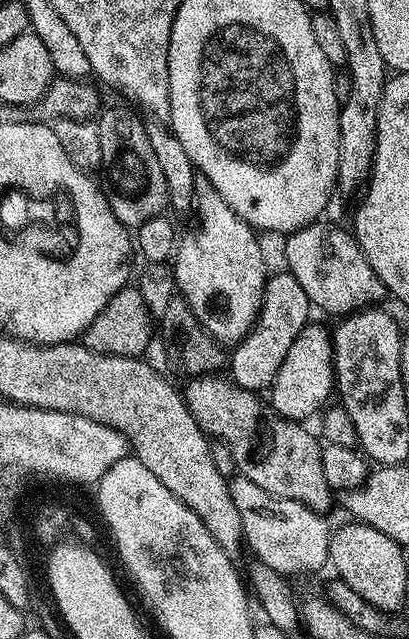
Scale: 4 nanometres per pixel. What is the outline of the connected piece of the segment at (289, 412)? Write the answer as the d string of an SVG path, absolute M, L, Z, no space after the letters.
M316 321L309 322L308 326L302 329L302 333L298 333L298 337L294 337L290 350L286 352L286 357L282 360L282 369L278 369L278 373L274 377L270 388L270 394L272 394L271 410L275 414L281 415L283 419L308 421L308 418L316 410L319 412L329 402L328 398L333 398L335 381L336 370L332 364L332 337L329 328L327 326L325 328L319 327Z

